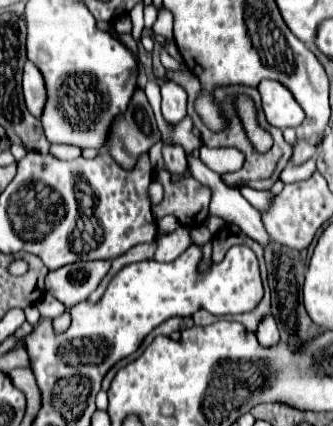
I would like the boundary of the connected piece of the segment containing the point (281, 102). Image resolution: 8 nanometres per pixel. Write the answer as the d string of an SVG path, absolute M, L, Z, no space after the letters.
M261 80L257 88L261 92L261 108L271 126L285 130L295 128L305 120L305 112L299 108L299 102L295 102L287 86L275 80Z

